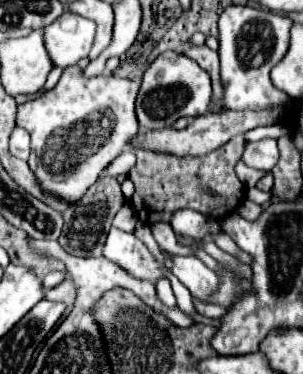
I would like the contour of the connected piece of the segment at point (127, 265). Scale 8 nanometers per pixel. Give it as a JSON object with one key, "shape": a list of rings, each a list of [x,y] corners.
{"shape":[[[112,227],[102,255],[136,279],[158,283],[158,279],[166,277],[160,263],[156,261],[156,257],[132,233],[124,233],[124,231]]]}

